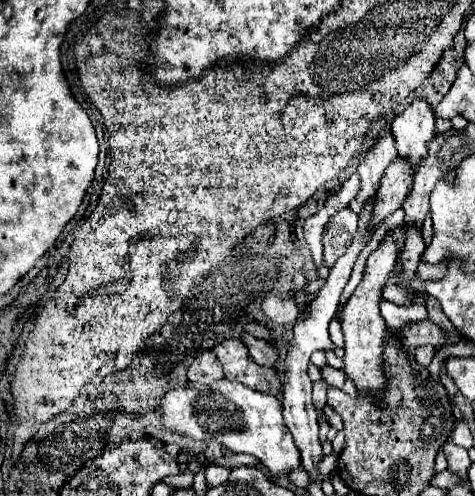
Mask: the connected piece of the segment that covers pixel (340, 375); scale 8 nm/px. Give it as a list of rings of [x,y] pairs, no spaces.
[[[325,366],[323,368],[323,380],[327,380],[327,384],[341,388],[343,392],[347,392],[349,396],[357,398],[359,390],[357,386],[353,386],[353,382],[349,382],[349,376],[345,374],[343,368],[333,368],[333,366]]]

